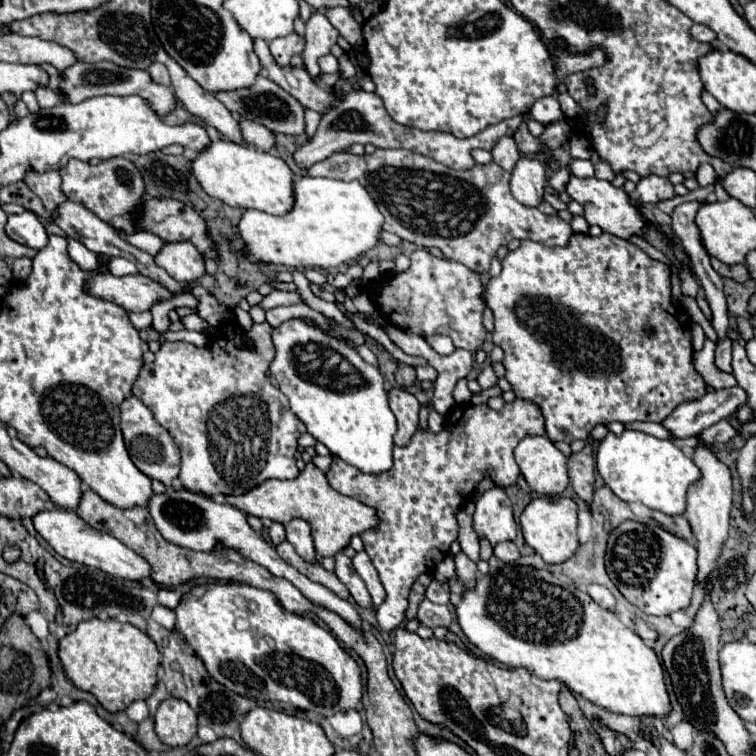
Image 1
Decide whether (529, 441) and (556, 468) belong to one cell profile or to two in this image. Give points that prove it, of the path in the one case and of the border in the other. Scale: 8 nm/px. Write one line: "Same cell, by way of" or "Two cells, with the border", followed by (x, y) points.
Same cell, by way of (557, 460)

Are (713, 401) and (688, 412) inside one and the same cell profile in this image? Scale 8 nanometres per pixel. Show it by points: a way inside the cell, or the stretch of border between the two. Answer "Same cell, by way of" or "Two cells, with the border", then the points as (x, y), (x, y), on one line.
Same cell, by way of (700, 406)

